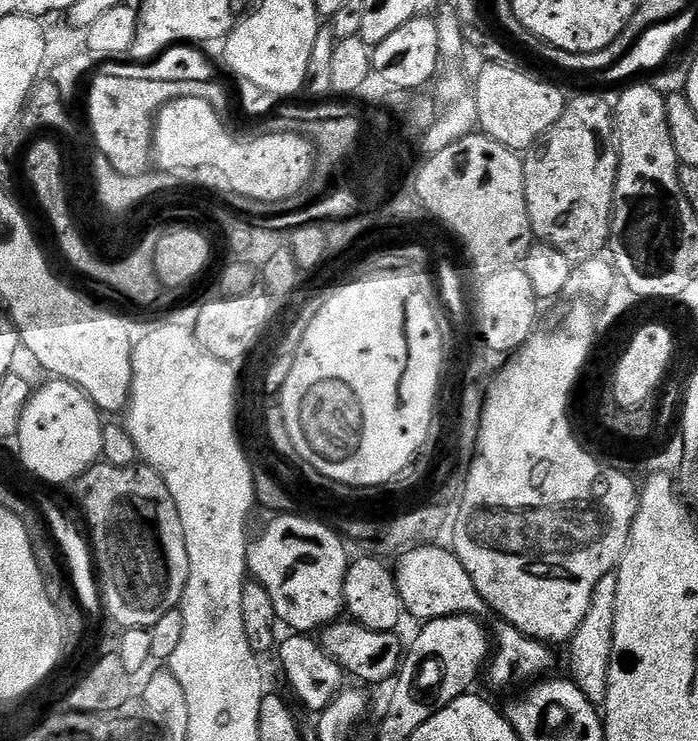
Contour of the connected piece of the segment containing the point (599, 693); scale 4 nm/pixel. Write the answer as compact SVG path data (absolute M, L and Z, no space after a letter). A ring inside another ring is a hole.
M613 574L602 578L594 590L594 598L590 602L590 610L586 618L582 618L582 626L578 626L578 634L567 645L568 664L572 667L570 679L580 687L582 694L590 698L597 706L603 705L608 693L608 675L610 674L610 654L614 646L614 614L618 602L618 578Z

